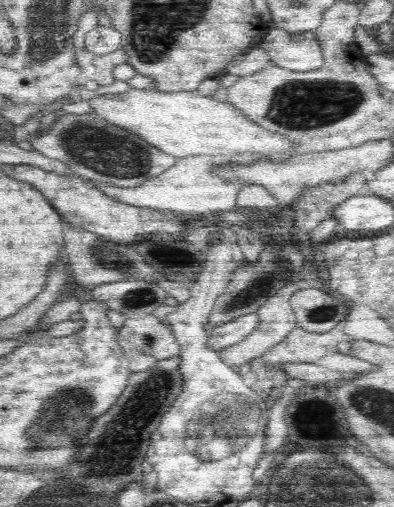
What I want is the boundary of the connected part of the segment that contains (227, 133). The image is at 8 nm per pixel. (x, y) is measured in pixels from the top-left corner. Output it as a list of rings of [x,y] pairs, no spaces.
[[[130,88],[117,95],[93,97],[89,94],[86,97],[94,109],[92,113],[111,123],[111,126],[125,128],[177,159],[201,154],[225,156],[245,152],[274,156],[295,148],[293,141],[266,130],[233,105],[202,96],[197,91],[163,92]]]

